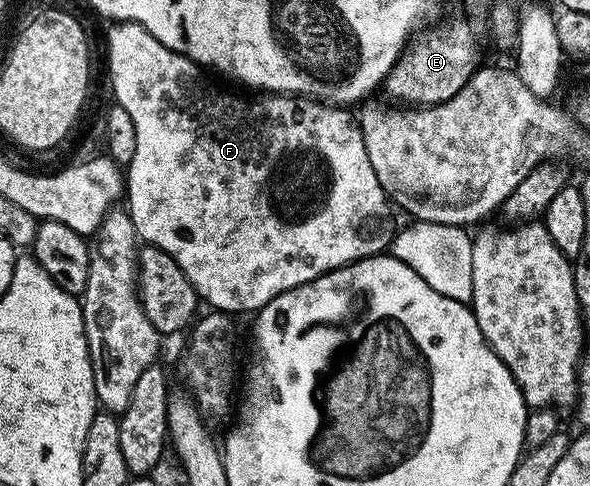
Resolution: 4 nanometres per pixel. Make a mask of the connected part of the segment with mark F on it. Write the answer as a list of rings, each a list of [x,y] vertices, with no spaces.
[[[114,22],[111,27],[106,34],[106,54],[110,57],[113,101],[122,106],[128,116],[132,116],[132,124],[136,128],[136,156],[132,156],[130,165],[124,170],[124,202],[130,211],[134,233],[145,245],[168,252],[168,256],[172,256],[172,260],[180,264],[184,276],[188,276],[199,299],[205,305],[207,302],[207,307],[231,316],[239,316],[245,310],[257,312],[276,296],[308,284],[330,270],[347,266],[349,262],[375,257],[391,245],[391,239],[396,233],[396,225],[390,219],[392,206],[372,168],[372,160],[368,160],[368,148],[364,144],[359,119],[355,115],[353,118],[349,109],[292,94],[262,92],[257,96],[250,96],[254,98],[237,98],[234,94],[225,94],[209,78],[211,75],[203,67],[193,62],[187,54],[164,48],[164,44],[160,44],[160,40],[156,40],[156,36],[152,36],[152,32],[148,32],[140,24]]]

